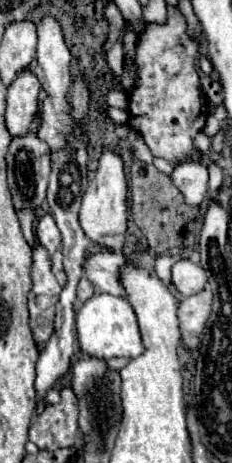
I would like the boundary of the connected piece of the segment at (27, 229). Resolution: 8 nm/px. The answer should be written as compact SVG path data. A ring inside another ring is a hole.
M21 209L19 213L19 221L21 221L21 229L25 239L29 241L29 245L35 245L35 235L33 235L33 223L35 223L35 213L31 209Z

